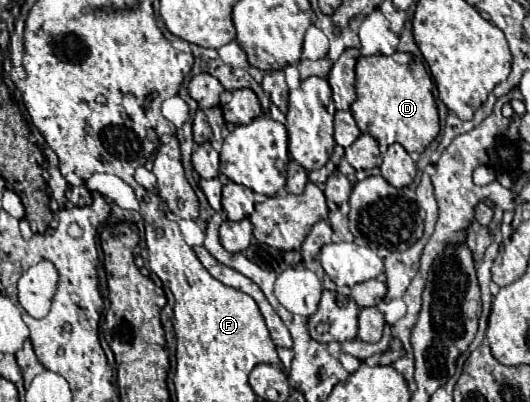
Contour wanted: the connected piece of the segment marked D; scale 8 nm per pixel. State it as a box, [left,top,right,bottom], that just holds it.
[351,52,439,154]

